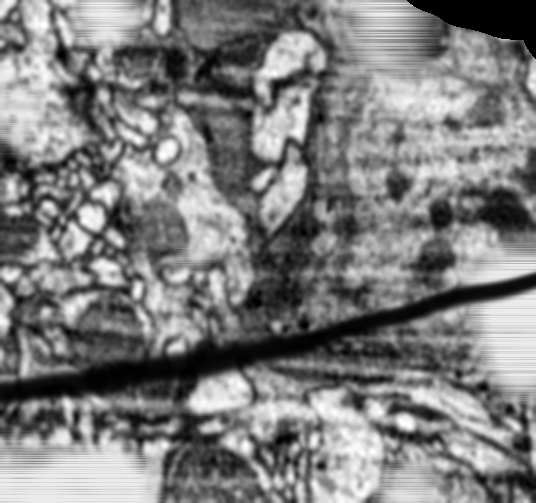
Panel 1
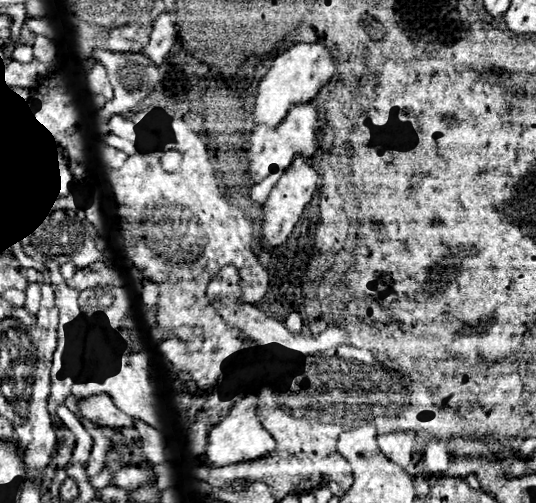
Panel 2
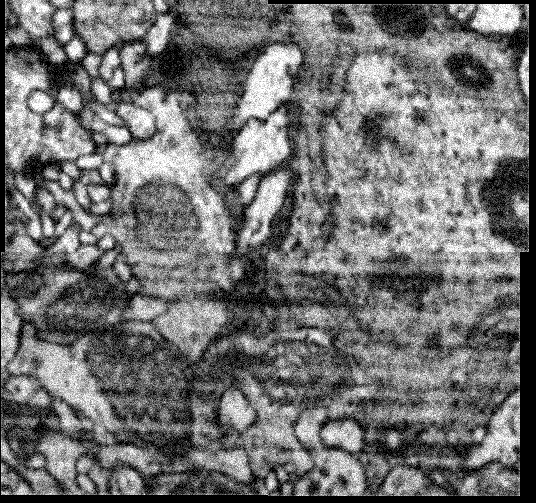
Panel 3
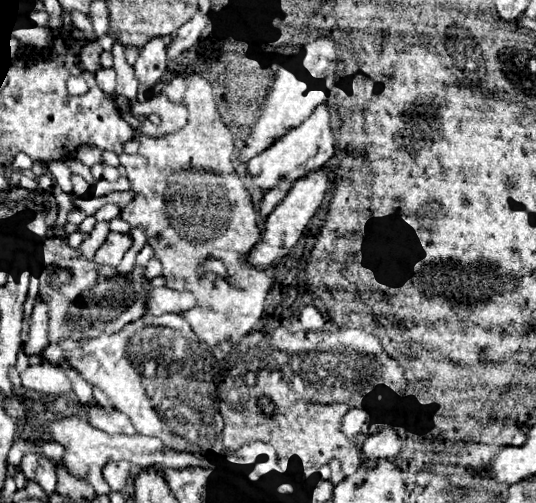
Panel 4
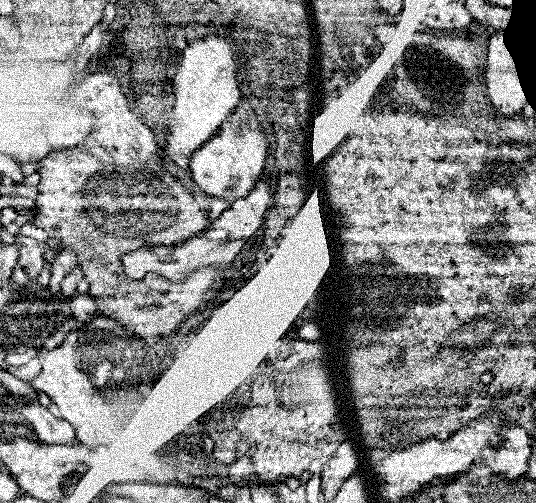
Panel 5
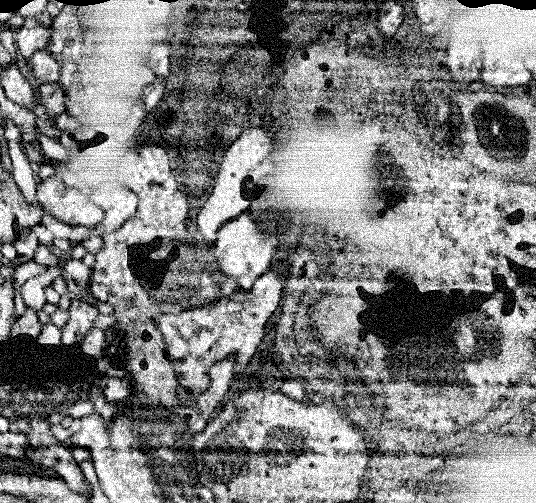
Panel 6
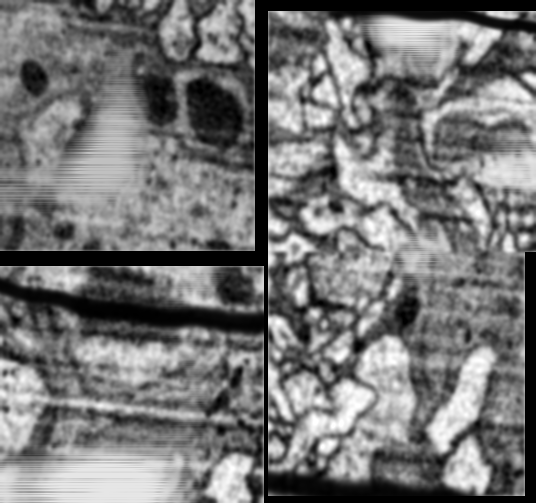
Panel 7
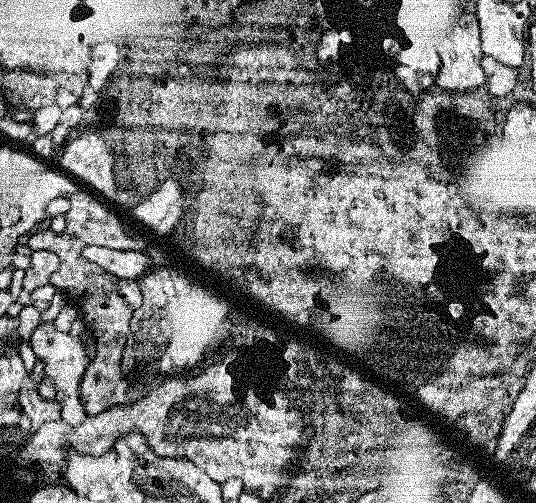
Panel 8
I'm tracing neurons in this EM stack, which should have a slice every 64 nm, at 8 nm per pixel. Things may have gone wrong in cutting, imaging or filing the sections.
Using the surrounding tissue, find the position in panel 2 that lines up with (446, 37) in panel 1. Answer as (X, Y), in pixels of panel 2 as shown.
(468, 28)

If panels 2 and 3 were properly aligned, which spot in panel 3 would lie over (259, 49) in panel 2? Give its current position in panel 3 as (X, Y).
(253, 34)

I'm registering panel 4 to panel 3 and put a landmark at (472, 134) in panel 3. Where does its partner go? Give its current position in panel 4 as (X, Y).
(520, 128)

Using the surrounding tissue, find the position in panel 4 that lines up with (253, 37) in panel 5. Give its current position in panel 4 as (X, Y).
(342, 53)

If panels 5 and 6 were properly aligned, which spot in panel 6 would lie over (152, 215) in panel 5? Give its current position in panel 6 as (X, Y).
(185, 281)

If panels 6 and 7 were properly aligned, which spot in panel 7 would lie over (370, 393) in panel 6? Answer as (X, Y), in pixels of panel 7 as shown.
(68, 335)

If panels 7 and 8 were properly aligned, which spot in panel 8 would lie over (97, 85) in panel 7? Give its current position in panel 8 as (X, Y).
(340, 113)

